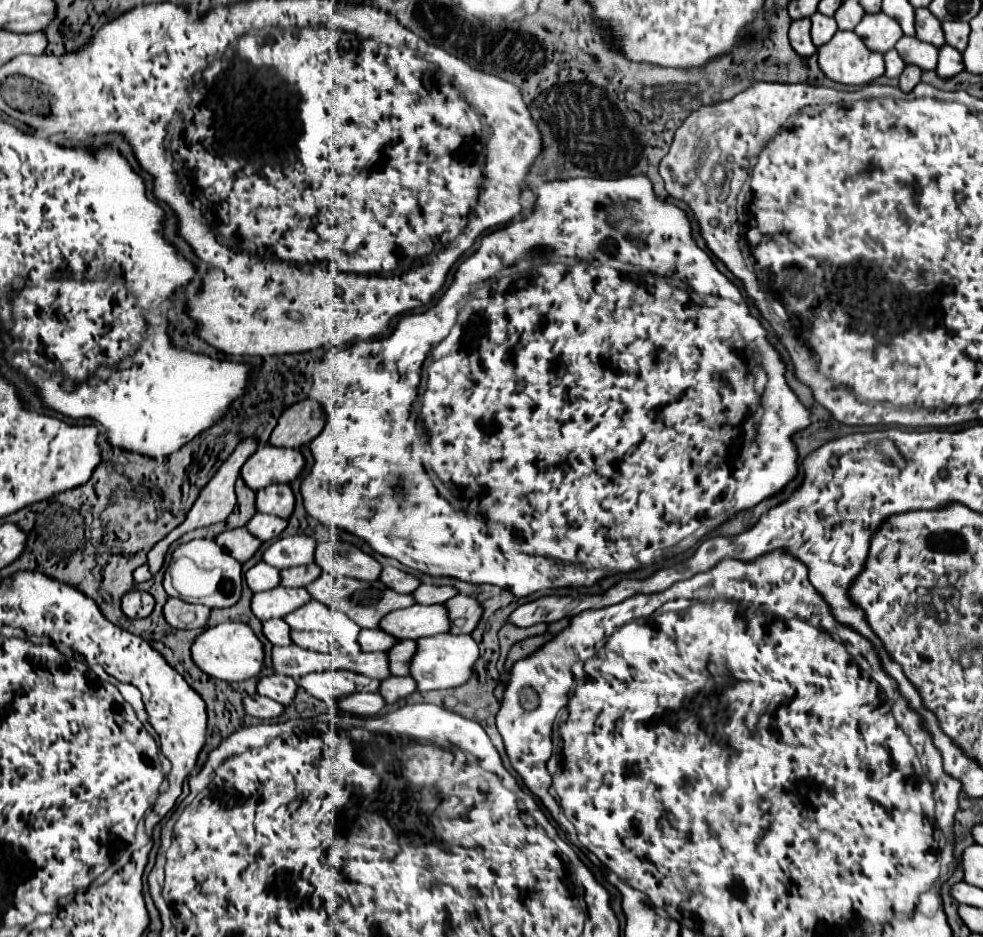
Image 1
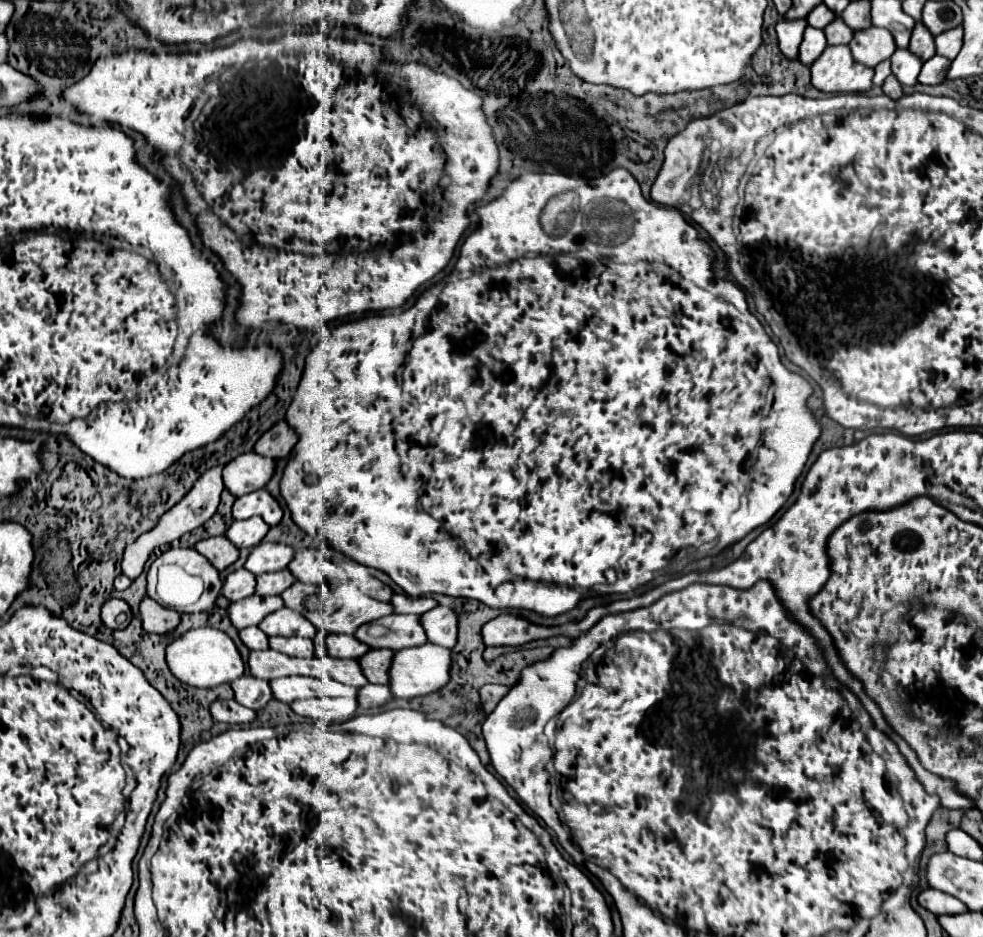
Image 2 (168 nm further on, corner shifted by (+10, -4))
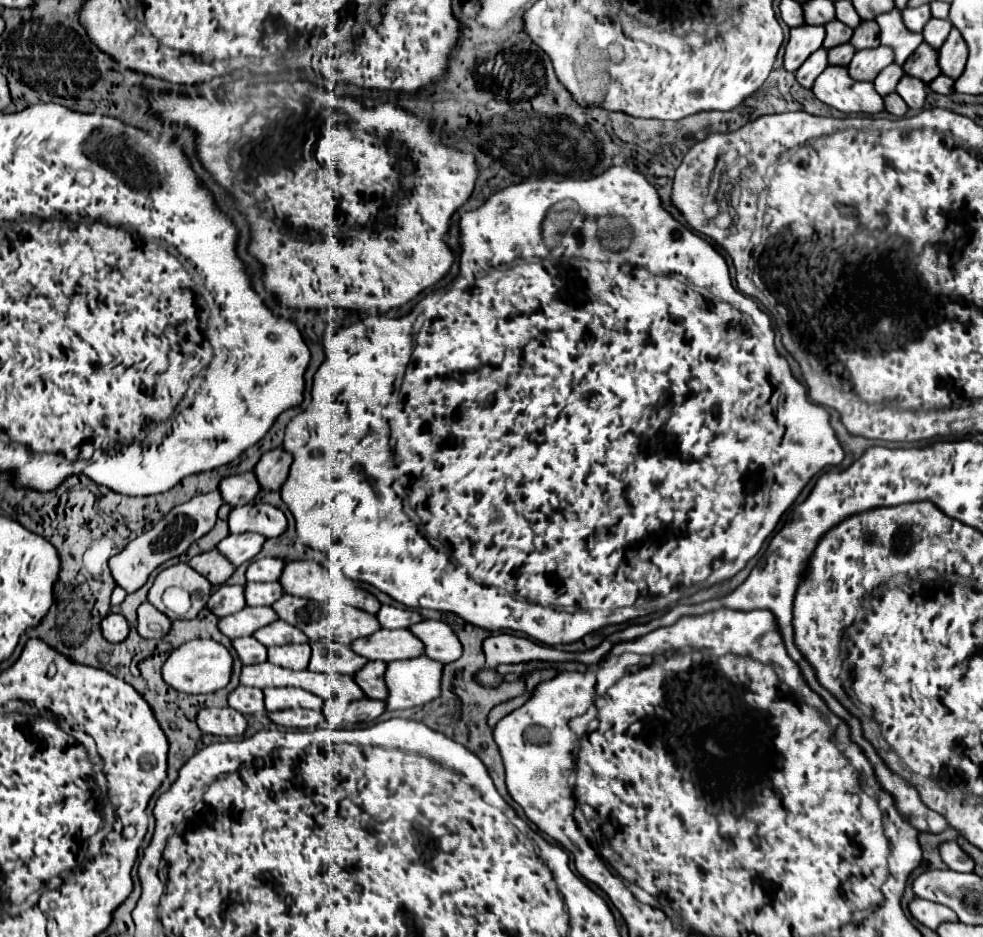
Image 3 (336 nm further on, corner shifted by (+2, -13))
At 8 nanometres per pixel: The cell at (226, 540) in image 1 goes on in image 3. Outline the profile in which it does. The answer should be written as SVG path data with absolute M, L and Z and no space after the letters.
M209 550L209 552L197 554L195 558L189 560L189 566L193 566L193 570L203 574L215 586L225 584L231 578L231 574L235 572L235 566L219 550Z

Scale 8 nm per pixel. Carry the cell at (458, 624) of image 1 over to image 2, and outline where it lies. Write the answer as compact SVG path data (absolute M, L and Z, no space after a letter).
M433 607L433 611L427 611L419 617L427 639L435 645L451 649L457 643L457 615L449 607Z

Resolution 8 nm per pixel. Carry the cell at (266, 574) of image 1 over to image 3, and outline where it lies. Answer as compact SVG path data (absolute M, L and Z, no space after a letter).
M229 584L219 586L211 594L209 604L207 604L207 608L211 608L213 614L217 614L219 618L235 614L235 612L243 610L245 606L247 606L247 602L245 602L245 586L229 586Z

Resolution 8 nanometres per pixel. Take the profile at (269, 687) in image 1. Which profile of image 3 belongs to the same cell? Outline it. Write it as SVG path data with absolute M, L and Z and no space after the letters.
M239 686L229 694L229 706L239 710L241 714L261 714L265 712L265 702L263 702L263 690L259 688L247 688Z

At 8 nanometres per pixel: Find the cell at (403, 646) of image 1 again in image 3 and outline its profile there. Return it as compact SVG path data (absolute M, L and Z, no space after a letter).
M373 660L373 662L367 662L365 668L361 668L355 674L355 680L361 686L361 690L365 692L365 696L377 698L377 700L385 700L389 696L389 690L385 686L385 678L383 678L385 668L387 668L385 662Z

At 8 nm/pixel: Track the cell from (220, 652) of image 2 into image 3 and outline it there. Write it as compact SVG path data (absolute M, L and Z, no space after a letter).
M189 640L181 644L179 648L171 652L167 662L163 664L163 680L171 684L172 688L187 694L209 694L224 688L231 678L229 678L229 656L231 652L215 642L215 640Z

